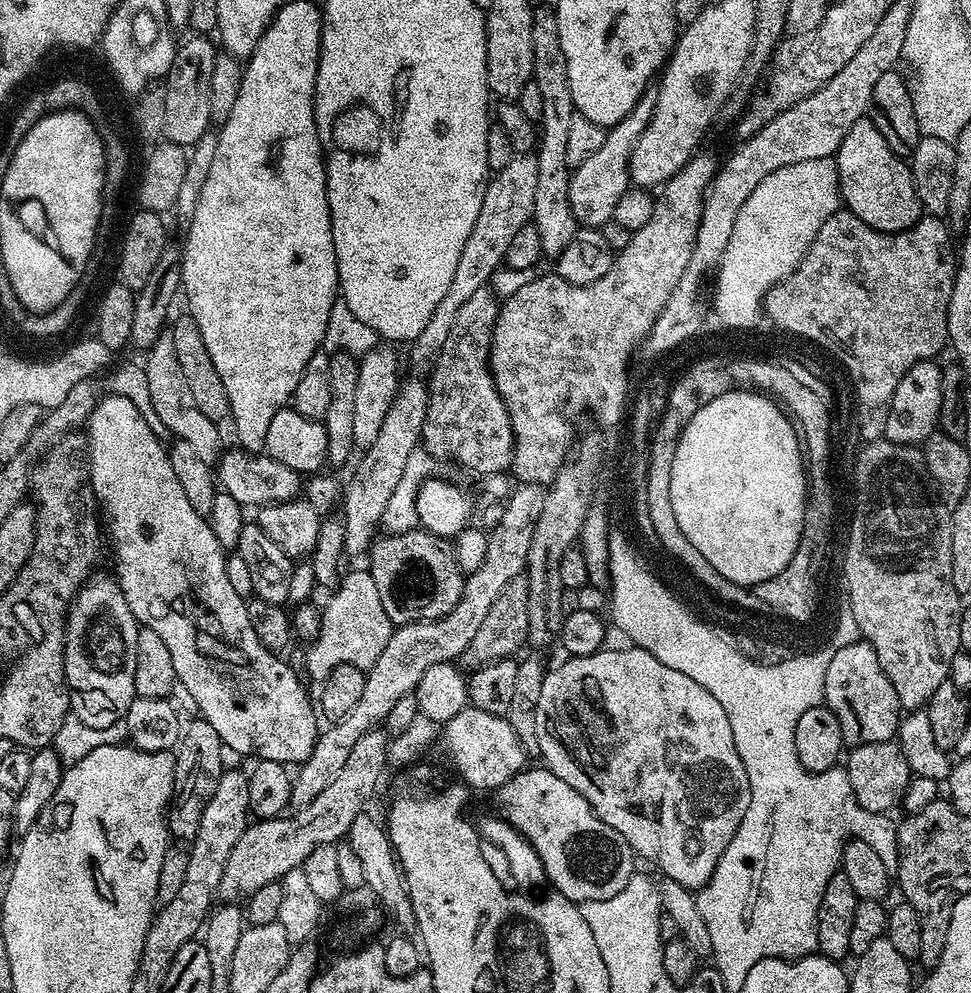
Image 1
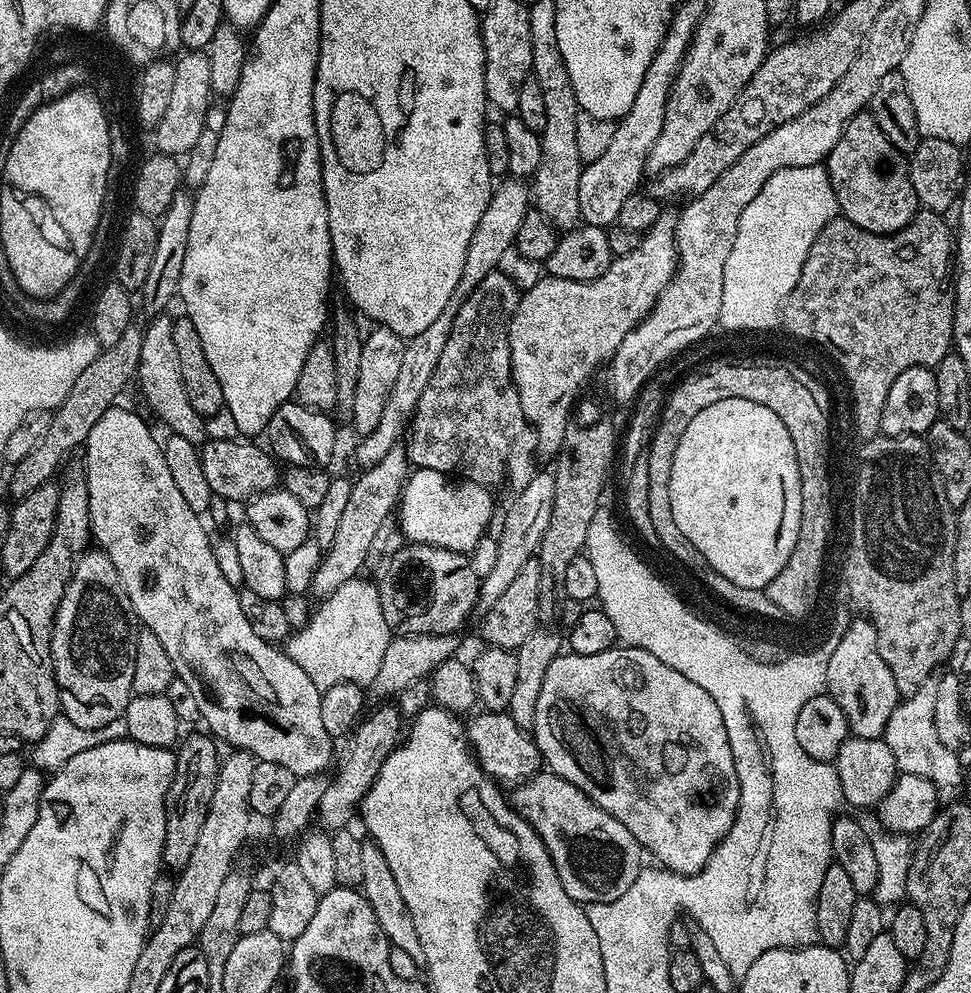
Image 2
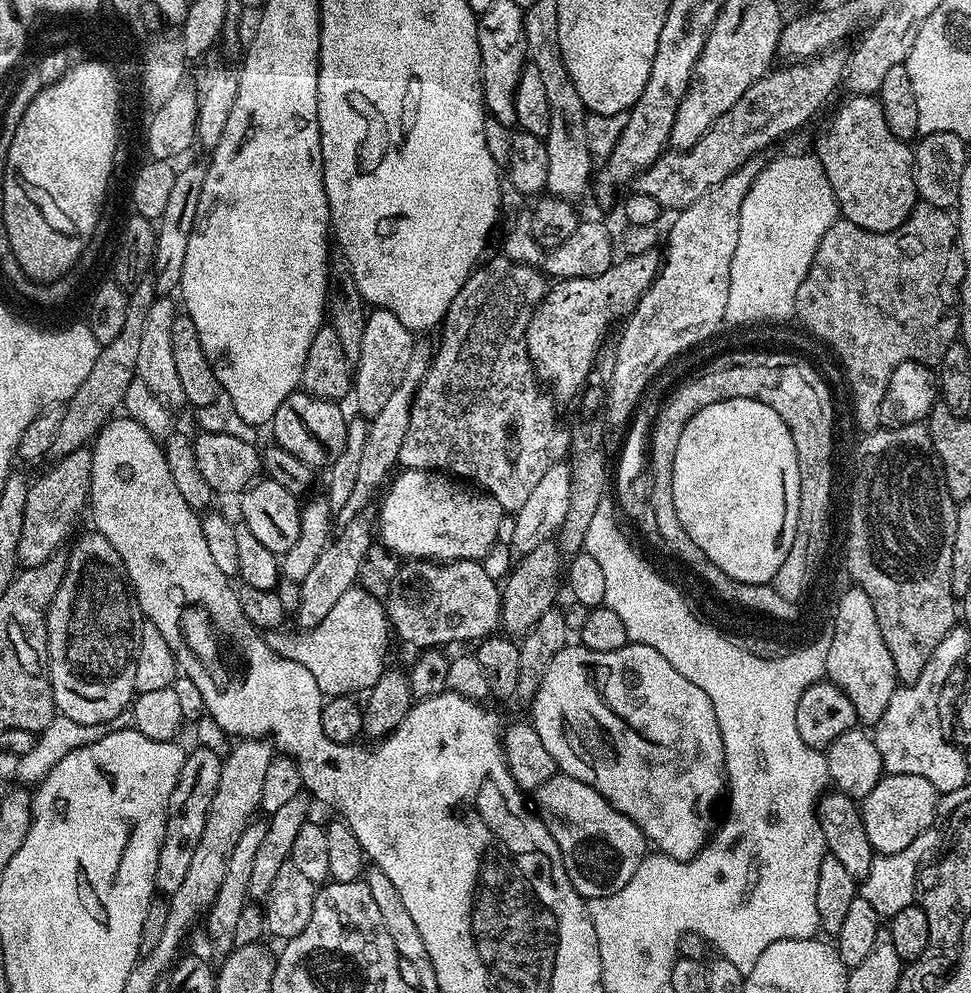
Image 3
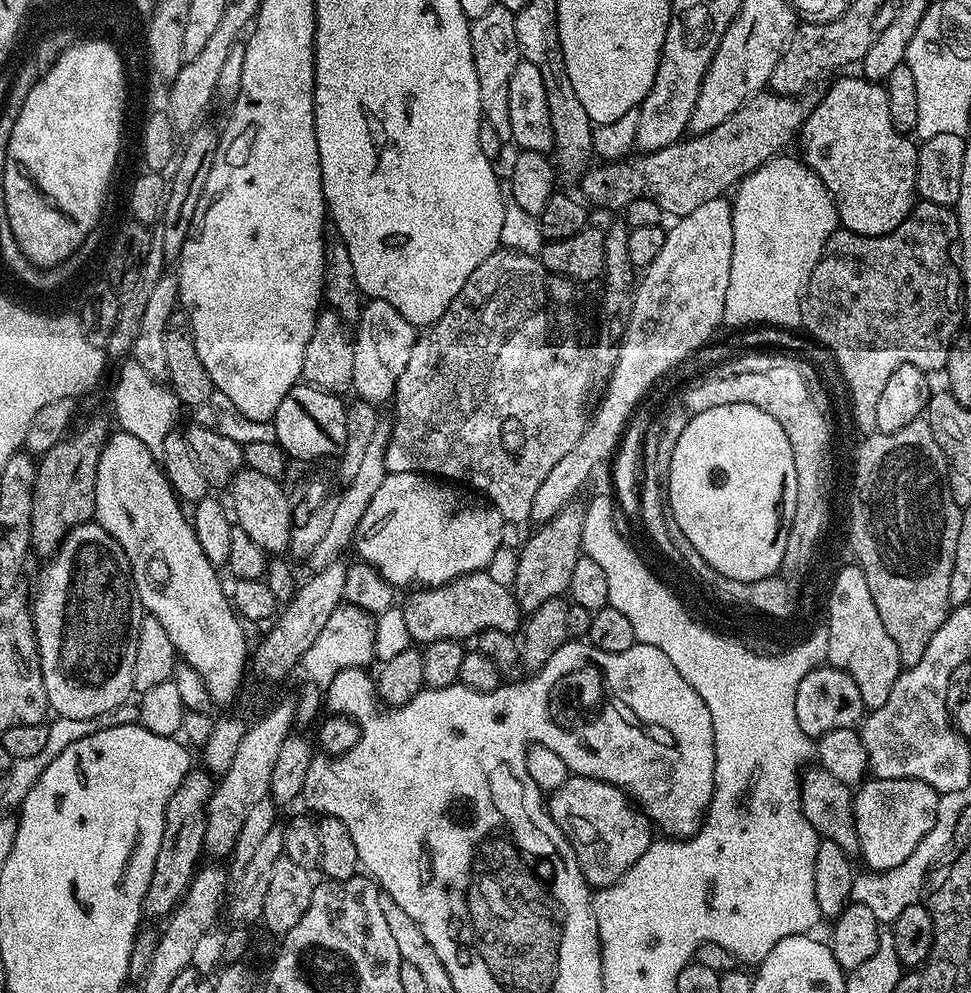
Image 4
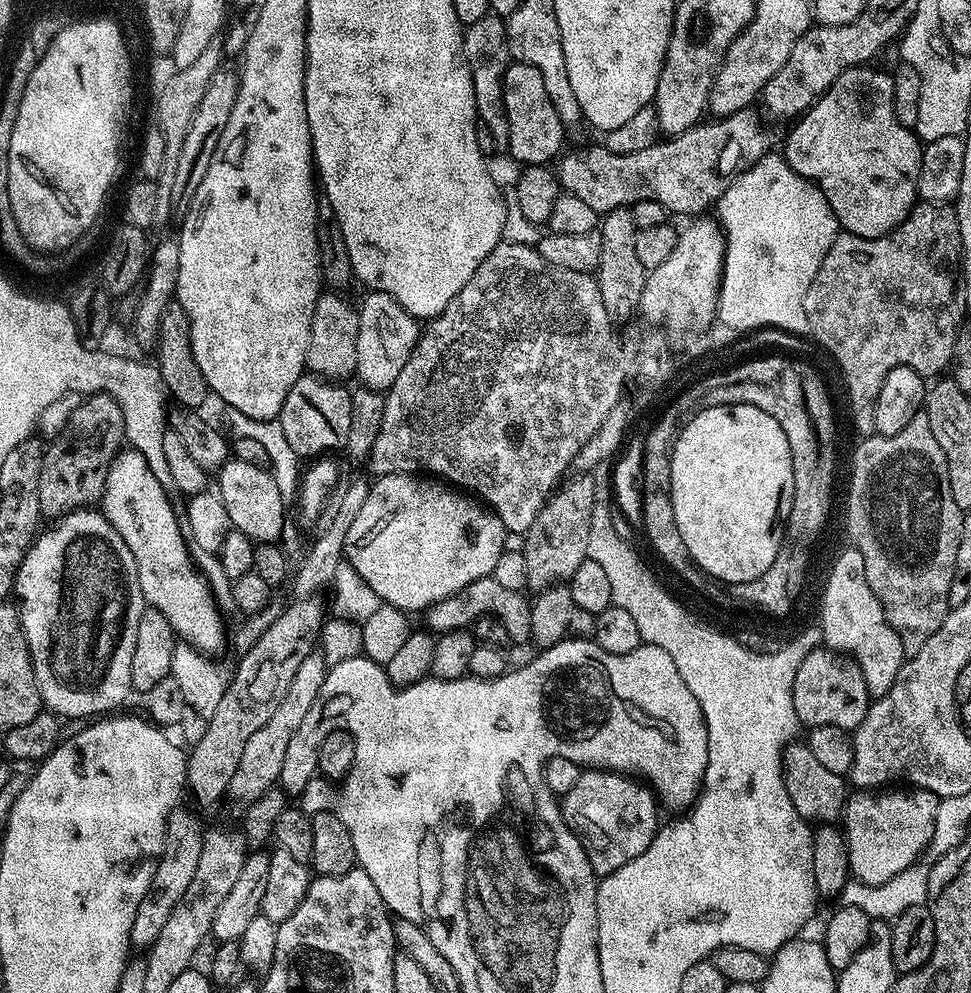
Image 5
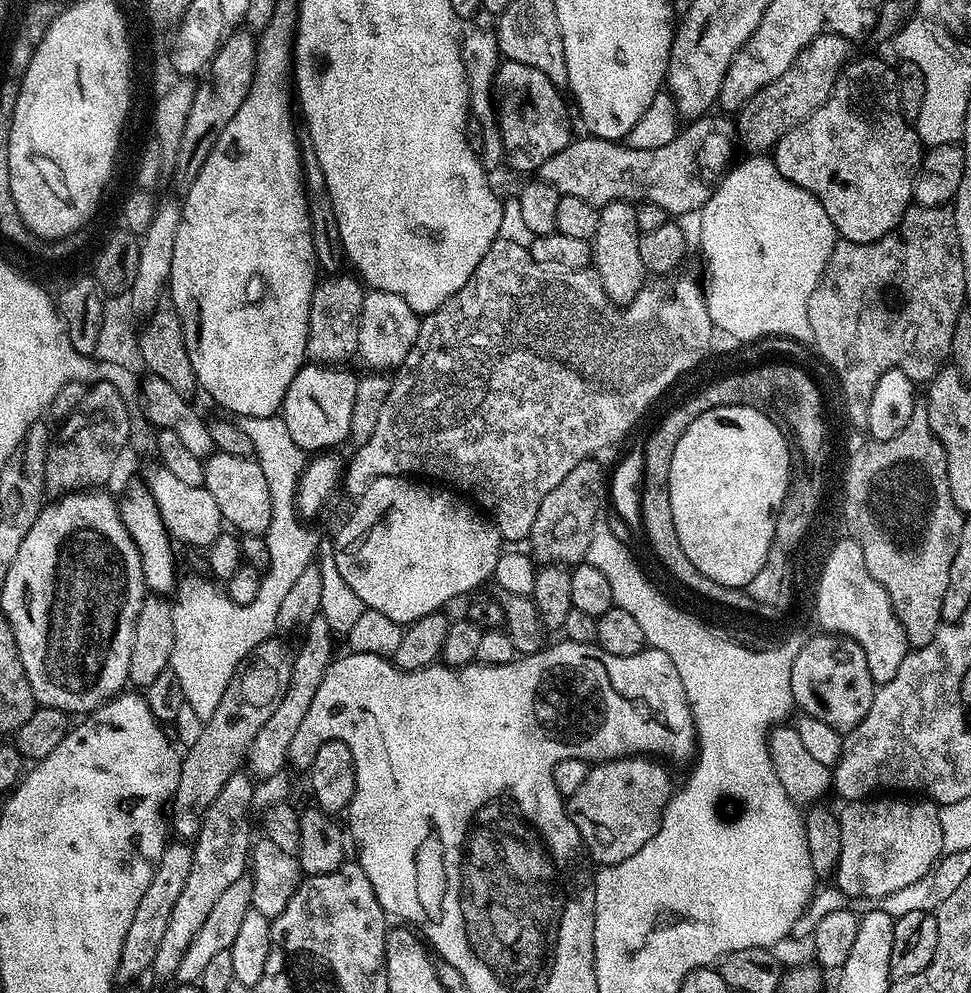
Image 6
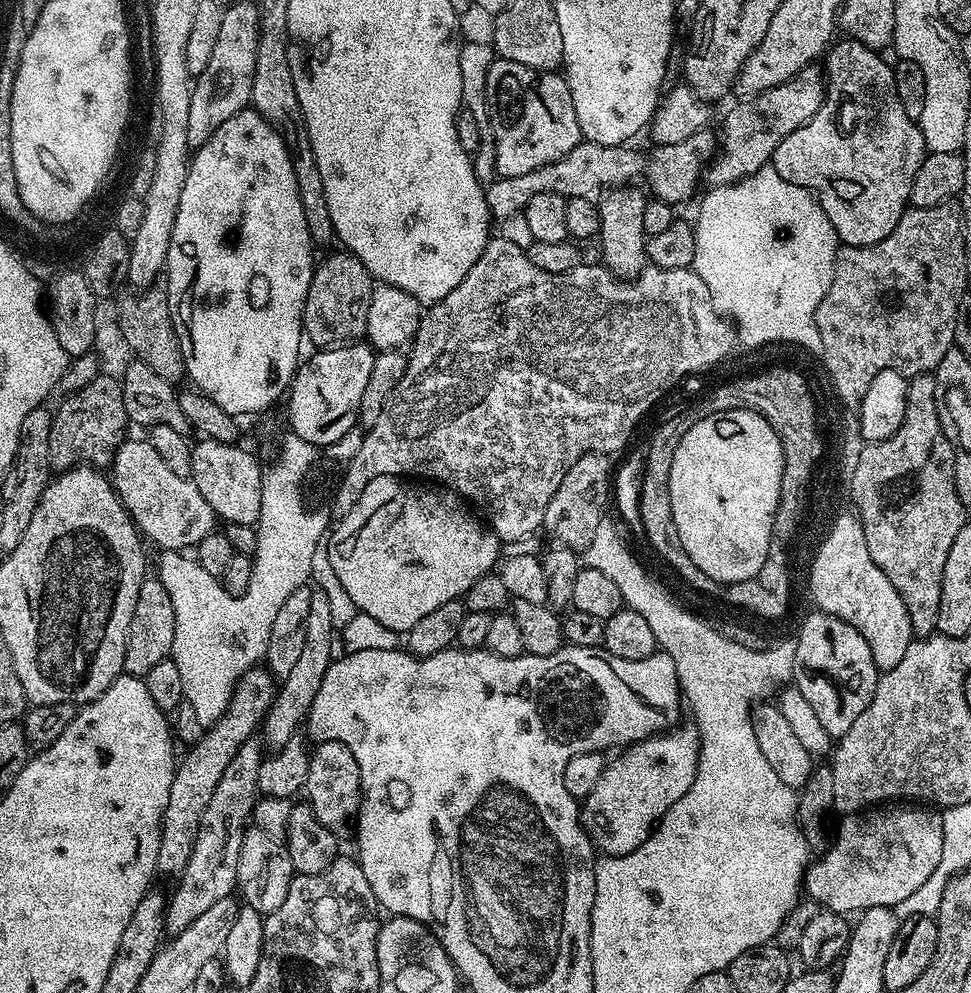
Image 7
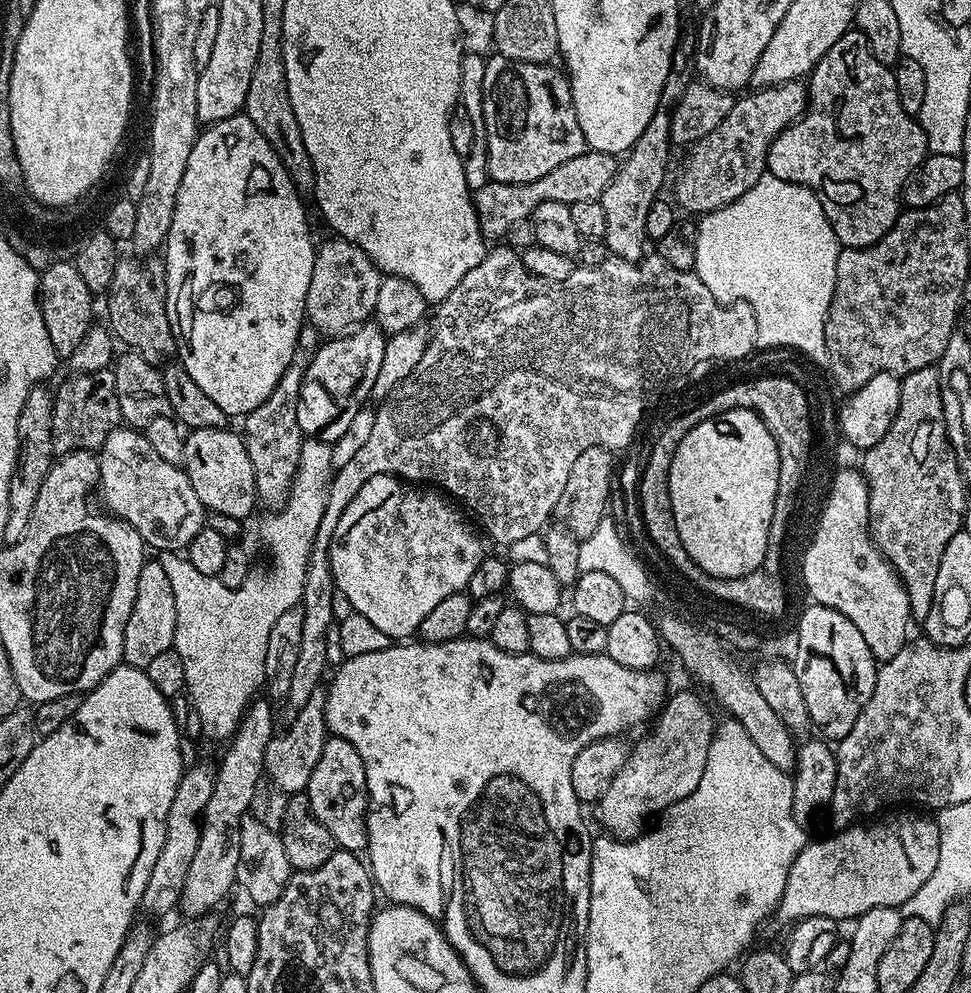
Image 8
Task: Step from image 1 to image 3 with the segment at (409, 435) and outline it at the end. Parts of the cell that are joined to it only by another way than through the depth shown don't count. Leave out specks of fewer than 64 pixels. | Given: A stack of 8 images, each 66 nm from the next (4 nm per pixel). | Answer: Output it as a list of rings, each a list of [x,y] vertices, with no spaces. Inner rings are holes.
[[[359,514],[348,524],[343,525],[331,537],[327,548],[322,550],[318,562],[311,567],[310,574],[300,582],[302,598],[298,601],[298,610],[294,613],[294,620],[301,624],[301,629],[312,629],[330,613],[338,598],[342,597],[358,581],[360,567],[367,556],[367,550],[374,543],[374,524],[367,520],[367,515]]]

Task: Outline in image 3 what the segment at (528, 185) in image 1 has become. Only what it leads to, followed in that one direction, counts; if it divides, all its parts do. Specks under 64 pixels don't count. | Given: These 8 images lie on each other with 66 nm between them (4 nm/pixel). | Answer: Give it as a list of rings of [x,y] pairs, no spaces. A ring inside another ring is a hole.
[[[420,341],[412,347],[409,363],[406,365],[402,382],[398,384],[390,399],[382,406],[382,409],[368,423],[365,445],[362,446],[361,462],[358,465],[357,481],[354,482],[353,493],[346,498],[342,510],[336,513],[337,521],[346,525],[360,513],[363,513],[368,502],[371,500],[378,486],[387,481],[386,476],[392,468],[395,469],[401,452],[402,441],[406,436],[406,429],[409,425],[410,410],[412,409],[413,398],[416,396],[417,388],[425,377],[429,362],[432,360],[433,347]]]

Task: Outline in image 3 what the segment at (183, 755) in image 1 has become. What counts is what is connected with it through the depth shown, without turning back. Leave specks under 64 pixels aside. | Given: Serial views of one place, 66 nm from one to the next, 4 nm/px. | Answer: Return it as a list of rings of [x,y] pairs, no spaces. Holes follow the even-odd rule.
[[[199,746],[193,747],[193,749],[193,752],[189,751],[185,755],[182,762],[182,774],[178,774],[170,794],[168,817],[164,827],[164,841],[162,850],[158,850],[156,892],[160,894],[171,894],[174,890],[178,890],[178,886],[182,886],[182,881],[186,878],[186,873],[190,871],[190,861],[194,858],[194,850],[198,847],[198,842],[202,842],[202,830],[206,827],[206,814],[210,810],[210,802],[214,802],[214,790],[218,790],[218,778],[222,774],[222,759],[214,754],[213,750]]]

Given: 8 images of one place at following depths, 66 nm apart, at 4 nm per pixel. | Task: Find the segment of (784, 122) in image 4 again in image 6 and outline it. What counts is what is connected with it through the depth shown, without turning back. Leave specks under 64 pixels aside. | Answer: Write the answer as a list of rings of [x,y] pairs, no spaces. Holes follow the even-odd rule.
[[[705,114],[699,120],[693,120],[687,126],[681,127],[676,133],[674,142],[666,142],[666,146],[658,146],[658,150],[634,150],[620,142],[584,134],[581,140],[573,139],[565,148],[558,150],[554,158],[542,162],[538,173],[539,179],[556,189],[561,196],[582,198],[582,202],[590,202],[597,206],[620,201],[647,201],[654,206],[662,206],[662,210],[673,217],[684,216],[687,212],[699,213],[729,167],[728,159],[732,156],[732,140],[734,144],[733,125],[731,123],[712,124],[710,117],[711,115]]]

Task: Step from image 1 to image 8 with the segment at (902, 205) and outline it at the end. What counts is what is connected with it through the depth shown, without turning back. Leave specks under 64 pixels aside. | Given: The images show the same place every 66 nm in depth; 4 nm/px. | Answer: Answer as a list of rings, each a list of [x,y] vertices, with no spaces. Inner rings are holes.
[[[849,30],[841,34],[838,42],[826,50],[826,54],[820,57],[816,67],[810,73],[810,79],[806,84],[806,111],[794,123],[783,128],[772,140],[772,145],[768,147],[766,157],[766,168],[771,175],[782,178],[791,184],[800,184],[804,188],[816,193],[820,199],[822,210],[834,230],[834,234],[840,239],[844,248],[869,248],[871,244],[877,244],[887,232],[894,226],[897,216],[902,211],[902,193],[904,183],[908,181],[908,176],[913,168],[917,168],[924,157],[929,155],[928,143],[924,137],[924,131],[919,123],[909,113],[905,112],[900,105],[900,99],[896,93],[896,83],[892,77],[892,68],[886,64],[880,64],[878,58],[868,49],[868,40],[859,30]]]

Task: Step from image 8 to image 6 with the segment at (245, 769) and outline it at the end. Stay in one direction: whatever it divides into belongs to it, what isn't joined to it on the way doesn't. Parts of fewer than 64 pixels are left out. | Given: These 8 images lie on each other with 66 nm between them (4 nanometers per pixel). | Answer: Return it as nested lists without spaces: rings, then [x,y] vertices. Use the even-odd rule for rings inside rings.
[[[247,771],[236,772],[230,782],[218,790],[218,798],[210,802],[204,821],[200,824],[200,833],[194,837],[192,865],[186,878],[186,887],[182,889],[174,911],[170,914],[170,922],[166,925],[162,943],[158,946],[150,969],[151,975],[175,977],[182,962],[182,954],[190,950],[190,942],[194,942],[194,934],[202,930],[202,922],[206,922],[214,902],[218,902],[218,897],[233,882],[238,882],[238,878],[246,875],[250,864],[250,849],[254,843],[253,837],[248,837],[248,812],[253,811],[253,783],[253,777]]]

